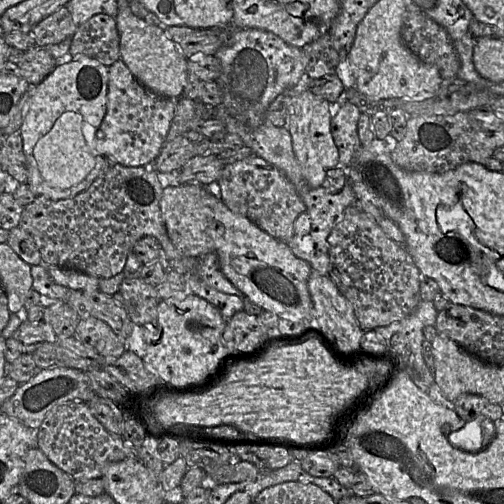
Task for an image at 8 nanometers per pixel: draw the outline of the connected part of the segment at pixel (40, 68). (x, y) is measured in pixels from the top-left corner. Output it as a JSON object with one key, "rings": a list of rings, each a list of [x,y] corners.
{"rings":[[[33,47],[25,52],[19,66],[22,78],[30,86],[38,85],[56,67],[58,61],[48,52],[46,48]]]}

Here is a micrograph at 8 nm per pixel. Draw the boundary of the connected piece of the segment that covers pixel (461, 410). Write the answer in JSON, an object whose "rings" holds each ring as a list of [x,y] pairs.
{"rings":[[[464,394],[453,403],[454,410],[461,419],[480,425],[483,436],[481,445],[487,444],[495,436],[503,414],[501,405],[475,394]]]}

